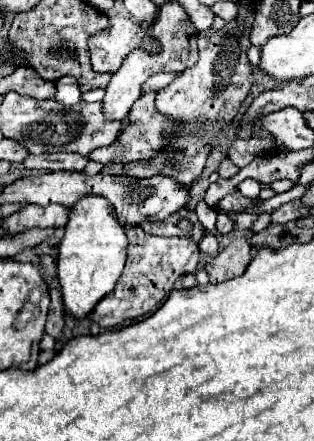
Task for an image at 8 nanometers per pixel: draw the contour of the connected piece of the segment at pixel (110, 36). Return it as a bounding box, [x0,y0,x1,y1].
[88,17,158,73]

